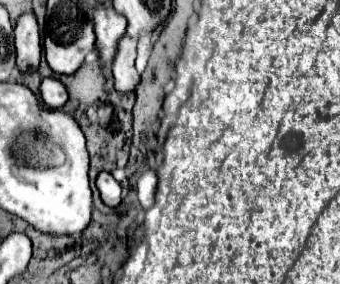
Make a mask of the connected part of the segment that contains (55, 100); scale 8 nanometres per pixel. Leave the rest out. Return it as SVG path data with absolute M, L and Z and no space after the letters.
M52 77L42 79L40 93L42 93L42 101L44 101L46 107L50 107L50 109L60 109L60 107L68 101L68 91L66 91L66 87L64 87L58 79L52 79Z

